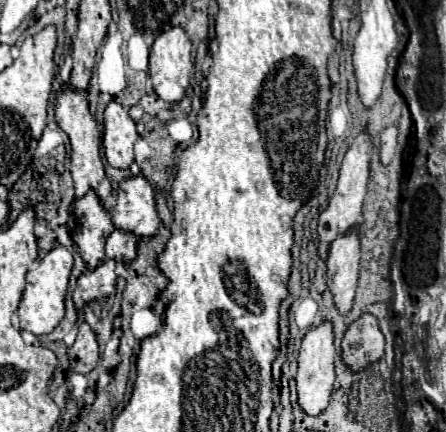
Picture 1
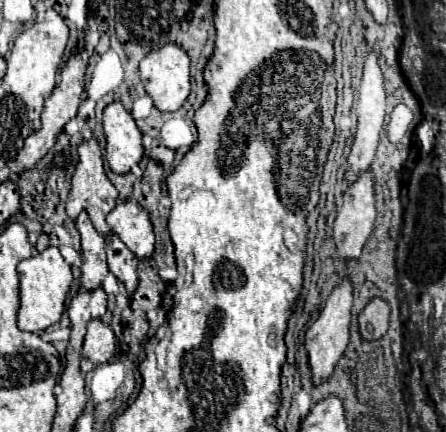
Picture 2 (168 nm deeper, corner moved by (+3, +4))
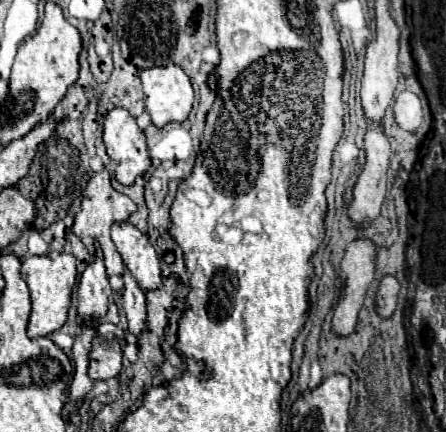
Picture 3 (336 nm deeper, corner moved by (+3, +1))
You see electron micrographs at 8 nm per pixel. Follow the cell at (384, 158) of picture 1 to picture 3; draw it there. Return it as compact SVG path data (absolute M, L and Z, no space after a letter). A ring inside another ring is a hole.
M409 91L399 93L395 107L393 107L397 125L405 131L415 131L421 125L421 117L423 117L423 113L419 113L419 109L421 109L421 103L415 93L409 93Z

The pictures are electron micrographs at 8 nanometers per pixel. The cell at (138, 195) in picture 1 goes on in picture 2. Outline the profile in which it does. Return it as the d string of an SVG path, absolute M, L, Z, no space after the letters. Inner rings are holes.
M135 200L119 202L117 208L107 214L107 224L137 260L151 258L155 246L153 226L149 214Z

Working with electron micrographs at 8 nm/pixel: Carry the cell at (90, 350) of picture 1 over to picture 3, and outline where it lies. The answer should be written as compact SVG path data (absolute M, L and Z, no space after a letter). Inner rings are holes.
M99 323L91 341L89 353L89 377L111 379L121 371L125 333L113 323Z

